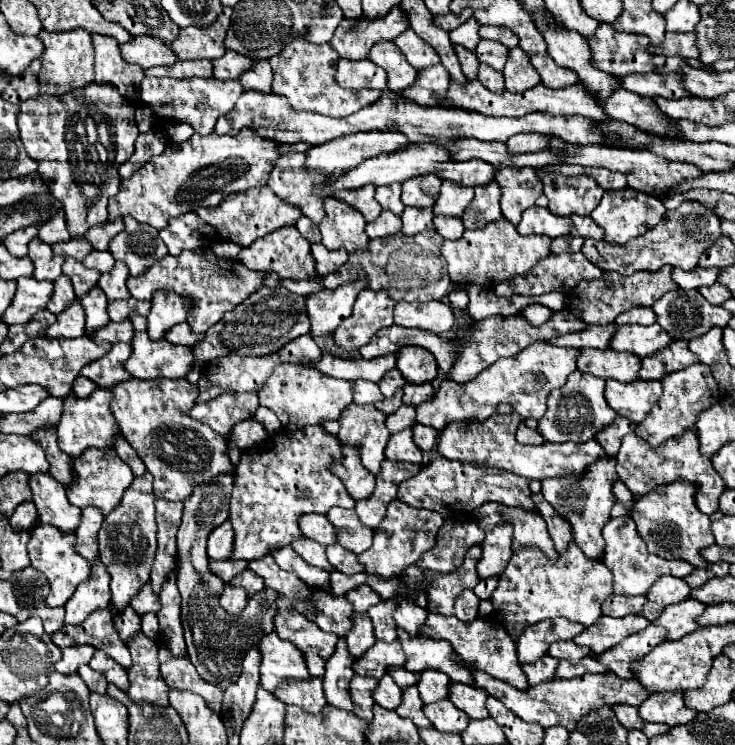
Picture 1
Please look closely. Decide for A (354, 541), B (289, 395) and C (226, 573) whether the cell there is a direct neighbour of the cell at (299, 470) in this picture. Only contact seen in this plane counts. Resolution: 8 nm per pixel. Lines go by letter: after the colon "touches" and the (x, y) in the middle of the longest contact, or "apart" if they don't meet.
A: touches (339, 506)
B: touches (301, 426)
C: touches (238, 559)

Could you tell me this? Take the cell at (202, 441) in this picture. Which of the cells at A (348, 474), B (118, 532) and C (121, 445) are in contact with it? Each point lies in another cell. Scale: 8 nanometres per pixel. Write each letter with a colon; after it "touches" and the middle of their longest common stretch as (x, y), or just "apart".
A: apart
B: touches (152, 482)
C: touches (134, 450)

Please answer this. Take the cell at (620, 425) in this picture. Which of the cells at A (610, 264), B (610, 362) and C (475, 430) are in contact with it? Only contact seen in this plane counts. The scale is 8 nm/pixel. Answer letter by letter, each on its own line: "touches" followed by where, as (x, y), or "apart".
A: apart
B: apart
C: touches (600, 445)

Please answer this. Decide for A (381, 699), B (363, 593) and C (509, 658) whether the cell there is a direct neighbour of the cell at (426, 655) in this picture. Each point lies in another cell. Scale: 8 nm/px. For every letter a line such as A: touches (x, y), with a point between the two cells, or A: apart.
A: apart
B: apart
C: touches (438, 639)

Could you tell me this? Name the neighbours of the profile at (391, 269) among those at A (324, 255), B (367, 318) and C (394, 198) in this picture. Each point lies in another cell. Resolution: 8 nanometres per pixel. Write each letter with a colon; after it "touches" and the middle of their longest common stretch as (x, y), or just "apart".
A: touches (337, 267)
B: touches (384, 290)
C: apart

